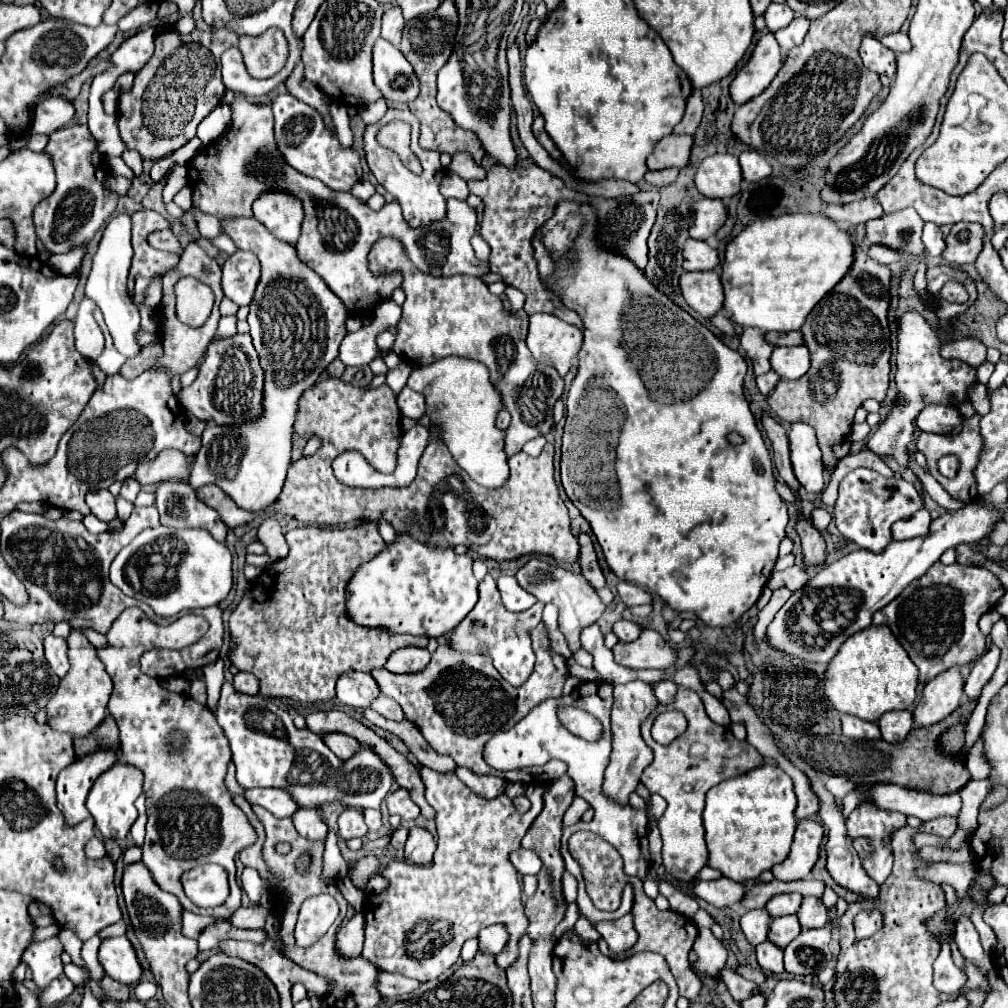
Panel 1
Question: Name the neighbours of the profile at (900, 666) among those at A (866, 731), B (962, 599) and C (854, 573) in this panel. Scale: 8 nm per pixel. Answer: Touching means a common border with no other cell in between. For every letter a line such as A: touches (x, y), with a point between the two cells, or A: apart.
A: touches (866, 721)
B: touches (902, 647)
C: touches (846, 639)

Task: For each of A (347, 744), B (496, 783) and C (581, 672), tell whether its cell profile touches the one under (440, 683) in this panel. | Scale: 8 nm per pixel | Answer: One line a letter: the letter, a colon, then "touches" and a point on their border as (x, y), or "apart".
A: apart
B: touches (483, 774)
C: touches (566, 666)

